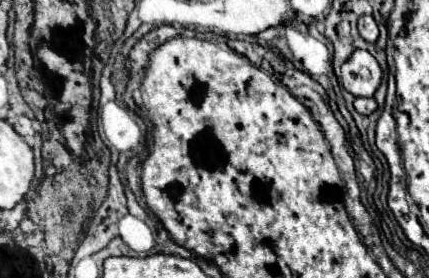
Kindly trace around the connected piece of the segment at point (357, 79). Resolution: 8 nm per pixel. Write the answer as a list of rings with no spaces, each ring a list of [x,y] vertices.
[[[355,49],[341,65],[341,85],[355,97],[373,97],[381,83],[381,67],[365,49]]]

